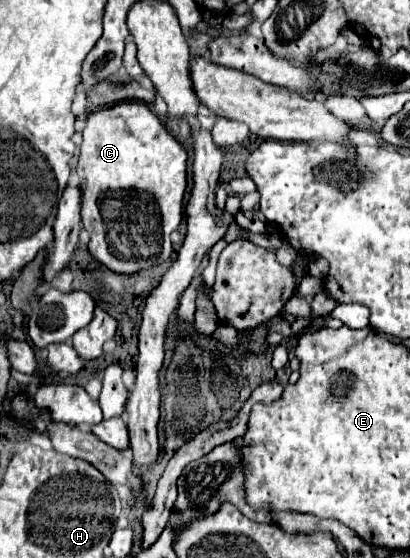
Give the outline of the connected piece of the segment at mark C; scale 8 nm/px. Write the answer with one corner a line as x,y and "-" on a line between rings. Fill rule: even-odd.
121,102
113,108
93,112
83,130
77,164
83,188
81,216
83,228
91,236
91,256
117,274
135,274
167,262
171,256
169,234
175,232
183,220
185,170
187,152
163,128
159,116
147,104
-
145,196
149,196
155,206
149,208

